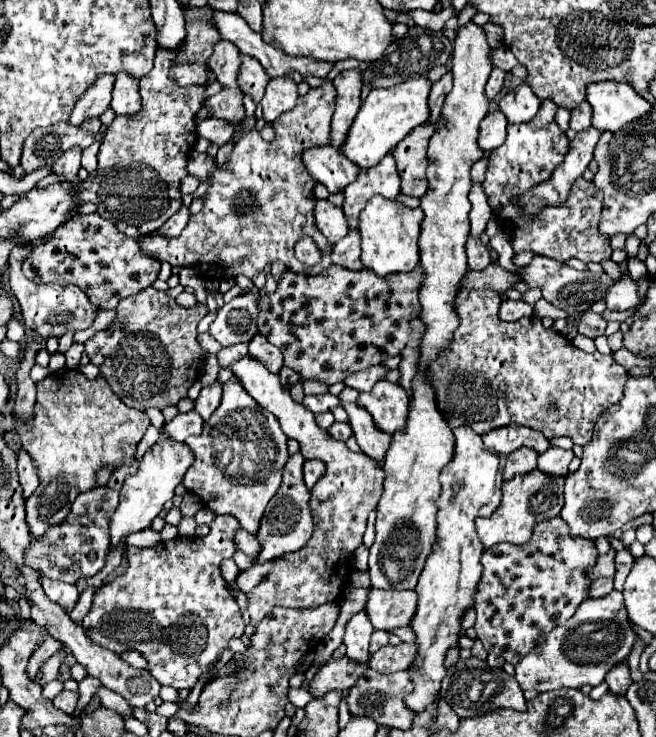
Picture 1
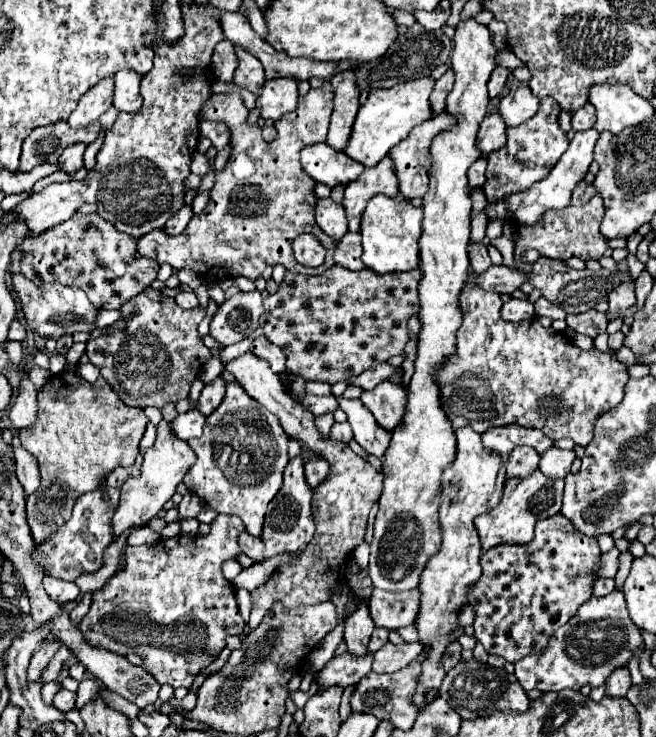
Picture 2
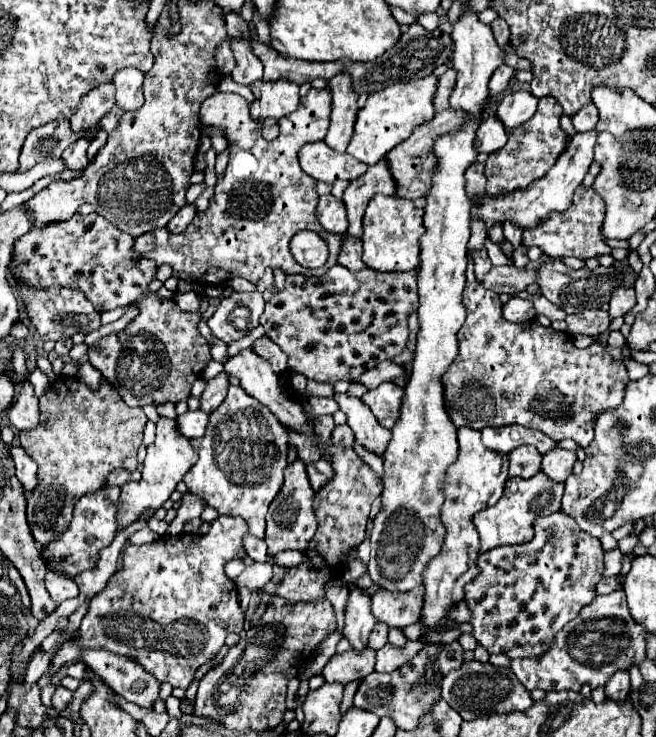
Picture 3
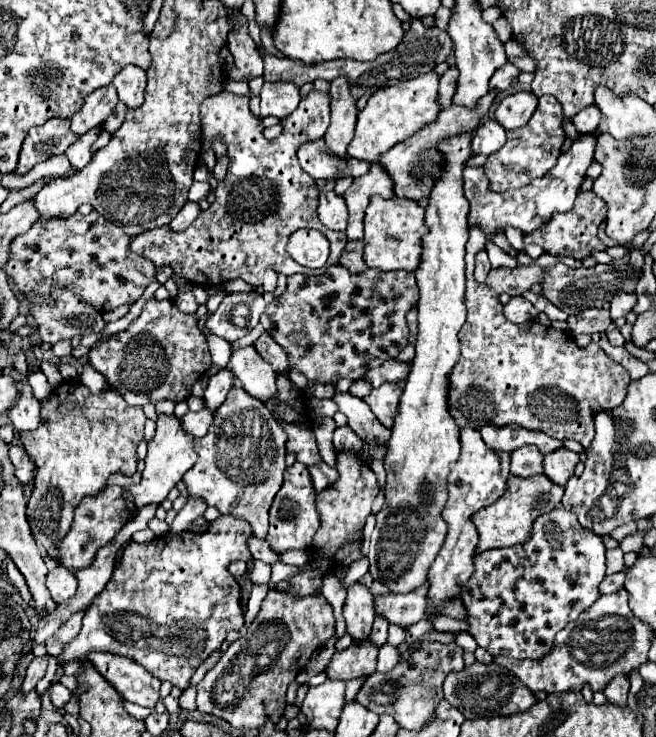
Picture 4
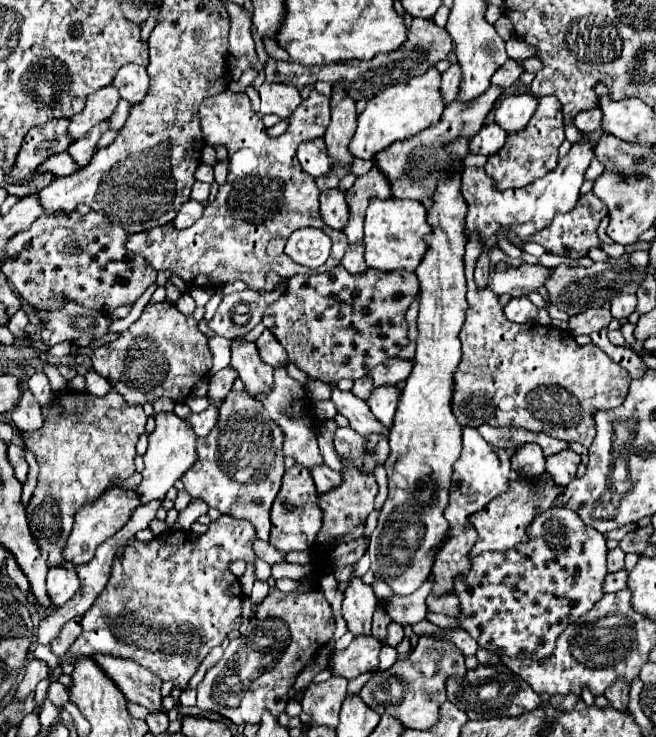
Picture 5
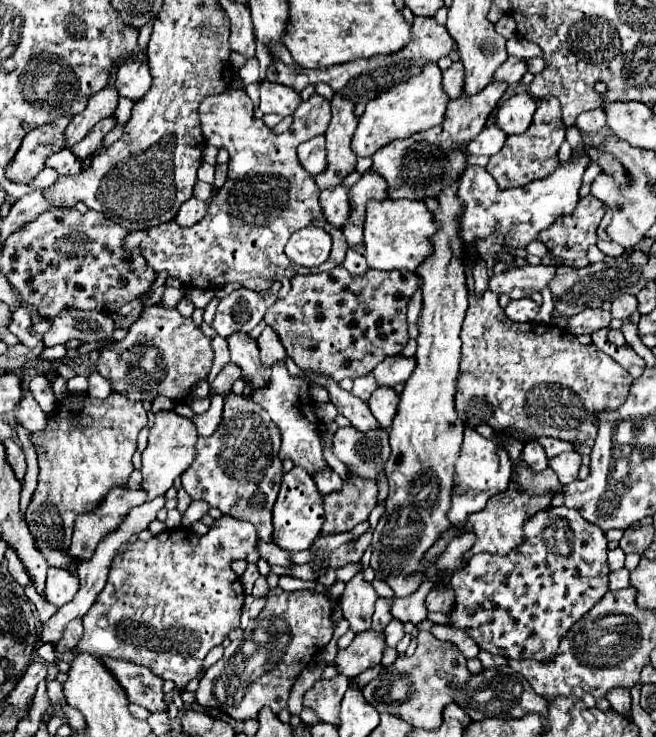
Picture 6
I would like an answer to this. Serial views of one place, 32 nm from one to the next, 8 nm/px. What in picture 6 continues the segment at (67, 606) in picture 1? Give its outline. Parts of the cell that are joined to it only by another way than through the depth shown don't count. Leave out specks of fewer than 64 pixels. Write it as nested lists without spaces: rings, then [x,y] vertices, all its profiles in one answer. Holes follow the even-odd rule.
[[[48,568],[44,598],[46,602],[54,604],[56,608],[62,608],[74,594],[78,592],[78,576],[74,576],[68,570],[62,568]]]

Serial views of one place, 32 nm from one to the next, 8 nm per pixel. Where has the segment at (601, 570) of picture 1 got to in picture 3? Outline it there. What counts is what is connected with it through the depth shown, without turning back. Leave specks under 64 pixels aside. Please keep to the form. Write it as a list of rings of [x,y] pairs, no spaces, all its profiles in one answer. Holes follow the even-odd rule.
[[[618,548],[606,552],[606,556],[604,556],[604,566],[606,566],[606,568],[604,568],[604,574],[606,574],[606,576],[616,576],[616,574],[620,574],[622,558],[624,558],[624,554],[622,554]]]

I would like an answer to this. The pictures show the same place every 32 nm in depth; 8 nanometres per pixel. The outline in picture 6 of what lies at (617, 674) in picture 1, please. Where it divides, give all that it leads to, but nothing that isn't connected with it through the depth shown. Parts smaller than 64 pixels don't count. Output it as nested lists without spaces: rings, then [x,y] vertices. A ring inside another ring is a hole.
[[[614,688],[614,690],[608,692],[606,698],[608,698],[608,702],[612,704],[612,708],[618,714],[622,714],[622,716],[632,720],[632,696],[630,696],[628,688]]]

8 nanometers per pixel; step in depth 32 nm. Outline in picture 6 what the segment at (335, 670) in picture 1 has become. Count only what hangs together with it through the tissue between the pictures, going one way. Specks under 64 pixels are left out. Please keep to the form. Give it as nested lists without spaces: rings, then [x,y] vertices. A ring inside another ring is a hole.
[[[368,630],[366,634],[358,634],[348,648],[338,650],[336,666],[348,678],[354,678],[362,674],[366,668],[380,664],[384,648],[386,648],[384,632],[374,634],[374,630]]]

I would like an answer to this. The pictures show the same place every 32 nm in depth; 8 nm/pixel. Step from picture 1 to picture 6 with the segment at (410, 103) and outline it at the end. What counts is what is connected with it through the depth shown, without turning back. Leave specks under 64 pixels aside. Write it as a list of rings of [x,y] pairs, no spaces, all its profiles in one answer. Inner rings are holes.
[[[426,62],[426,66],[422,66],[422,72],[414,74],[404,84],[398,84],[388,92],[382,92],[378,98],[366,104],[366,110],[358,120],[358,128],[352,140],[354,154],[372,156],[378,148],[386,146],[396,138],[408,138],[416,132],[440,126],[446,118],[448,102],[450,98],[446,98],[446,92],[442,90],[442,70],[436,62]]]

